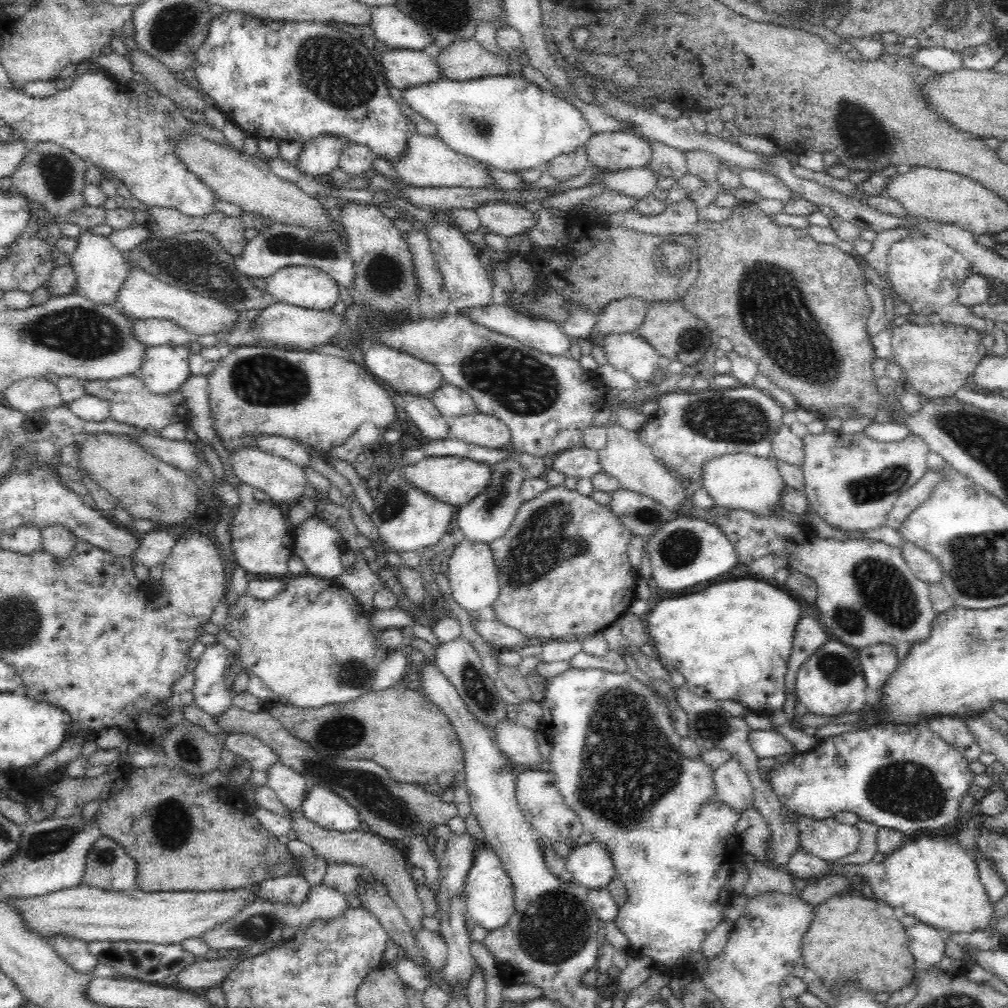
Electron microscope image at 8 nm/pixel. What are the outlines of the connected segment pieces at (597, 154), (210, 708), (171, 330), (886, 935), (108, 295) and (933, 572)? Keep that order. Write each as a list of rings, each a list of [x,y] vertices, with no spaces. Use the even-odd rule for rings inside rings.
[[[630,131],[596,133],[585,146],[591,165],[614,173],[642,169],[653,162],[651,142]]]
[[[218,643],[208,644],[197,660],[194,670],[194,684],[189,691],[192,702],[210,716],[220,716],[229,707],[232,692],[229,689],[230,676],[226,670],[231,667],[227,649]]]
[[[164,318],[133,319],[131,333],[146,347],[163,344],[188,346],[194,339],[191,332]]]
[[[832,895],[824,902],[813,905],[813,917],[802,935],[800,948],[802,965],[812,975],[822,980],[825,986],[841,985],[844,981],[858,981],[868,993],[896,992],[906,986],[915,973],[916,963],[909,951],[907,934],[902,923],[893,914],[893,909],[880,905],[880,901],[866,900],[862,896]]]
[[[90,229],[83,230],[77,239],[78,244],[71,255],[70,263],[76,273],[80,293],[90,297],[96,303],[114,306],[115,294],[130,270],[130,261],[116,249],[108,237],[95,234]]]
[[[905,542],[901,548],[902,556],[908,563],[912,574],[927,584],[938,584],[943,581],[943,568],[930,553]]]

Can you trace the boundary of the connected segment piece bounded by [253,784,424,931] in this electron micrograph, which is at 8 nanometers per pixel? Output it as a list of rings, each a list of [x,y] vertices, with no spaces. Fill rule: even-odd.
[[[268,785],[253,786],[254,798],[260,808],[265,808],[276,814],[286,814],[290,818],[292,830],[296,832],[297,839],[309,844],[316,857],[323,858],[328,862],[350,863],[362,865],[383,882],[391,899],[397,904],[397,908],[403,917],[410,923],[410,927],[415,931],[420,929],[420,919],[424,914],[418,893],[416,893],[417,883],[410,874],[410,865],[406,859],[404,850],[392,848],[390,842],[386,842],[383,837],[372,834],[368,830],[359,828],[350,832],[338,832],[337,830],[326,830],[316,826],[307,818],[302,816],[301,810],[294,810],[292,813],[285,808],[280,797]]]

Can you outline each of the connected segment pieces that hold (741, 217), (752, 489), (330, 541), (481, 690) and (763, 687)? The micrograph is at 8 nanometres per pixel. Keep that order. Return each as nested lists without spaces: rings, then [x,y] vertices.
[[[740,202],[734,206],[733,215],[723,223],[714,223],[708,219],[700,218],[695,224],[691,237],[695,239],[696,250],[699,254],[699,267],[696,278],[681,296],[683,309],[691,312],[703,320],[710,329],[715,330],[719,337],[728,337],[732,343],[732,350],[740,358],[749,358],[755,362],[757,373],[769,378],[770,382],[792,396],[794,402],[816,415],[816,418],[834,418],[836,408],[849,408],[849,418],[867,418],[867,422],[878,422],[878,412],[884,409],[887,399],[884,391],[874,376],[872,364],[874,354],[871,336],[867,331],[867,320],[873,306],[865,289],[865,273],[860,265],[860,258],[848,248],[838,248],[832,244],[821,244],[810,238],[806,229],[793,226],[778,226],[754,202]]]
[[[746,453],[721,454],[707,458],[699,468],[698,484],[714,501],[713,507],[728,509],[746,509],[764,514],[770,509],[781,513],[779,492],[785,485],[778,474],[773,457],[758,458]]]
[[[314,515],[293,528],[294,553],[306,565],[306,574],[322,579],[338,579],[347,572],[342,554],[348,546],[342,535]]]
[[[460,636],[455,642],[435,647],[436,668],[442,673],[444,678],[456,689],[456,694],[462,699],[463,705],[486,731],[488,737],[492,739],[493,747],[504,754],[500,748],[500,743],[496,741],[495,731],[499,723],[505,722],[508,716],[508,704],[502,698],[492,681],[484,672],[482,662],[470,644],[466,643]]]
[[[740,578],[714,584],[696,594],[664,598],[647,612],[646,624],[661,666],[682,674],[684,683],[694,694],[719,701],[736,700],[750,712],[770,716],[772,710],[784,704],[786,667],[800,613],[800,604],[773,581]]]

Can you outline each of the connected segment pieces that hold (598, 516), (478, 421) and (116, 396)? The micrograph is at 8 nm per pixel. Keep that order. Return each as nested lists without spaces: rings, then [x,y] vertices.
[[[564,484],[548,487],[542,494],[527,500],[520,505],[510,528],[501,536],[489,542],[495,565],[498,569],[498,579],[501,583],[501,594],[495,605],[494,613],[501,624],[520,631],[526,638],[541,638],[543,641],[569,640],[572,638],[583,639],[601,633],[607,627],[618,621],[630,608],[633,601],[637,599],[637,581],[639,575],[630,564],[628,557],[628,545],[631,534],[625,526],[616,518],[607,505],[596,503],[588,495],[582,495],[576,489],[568,489]]]
[[[481,412],[461,414],[453,416],[447,425],[448,436],[466,444],[491,449],[510,447],[509,429],[494,416],[488,416]]]
[[[137,374],[122,376],[115,380],[86,381],[85,390],[86,393],[109,402],[109,418],[138,426],[148,433],[157,434],[175,422],[182,422],[185,425],[189,422],[189,410],[179,390],[168,394],[149,392]]]

